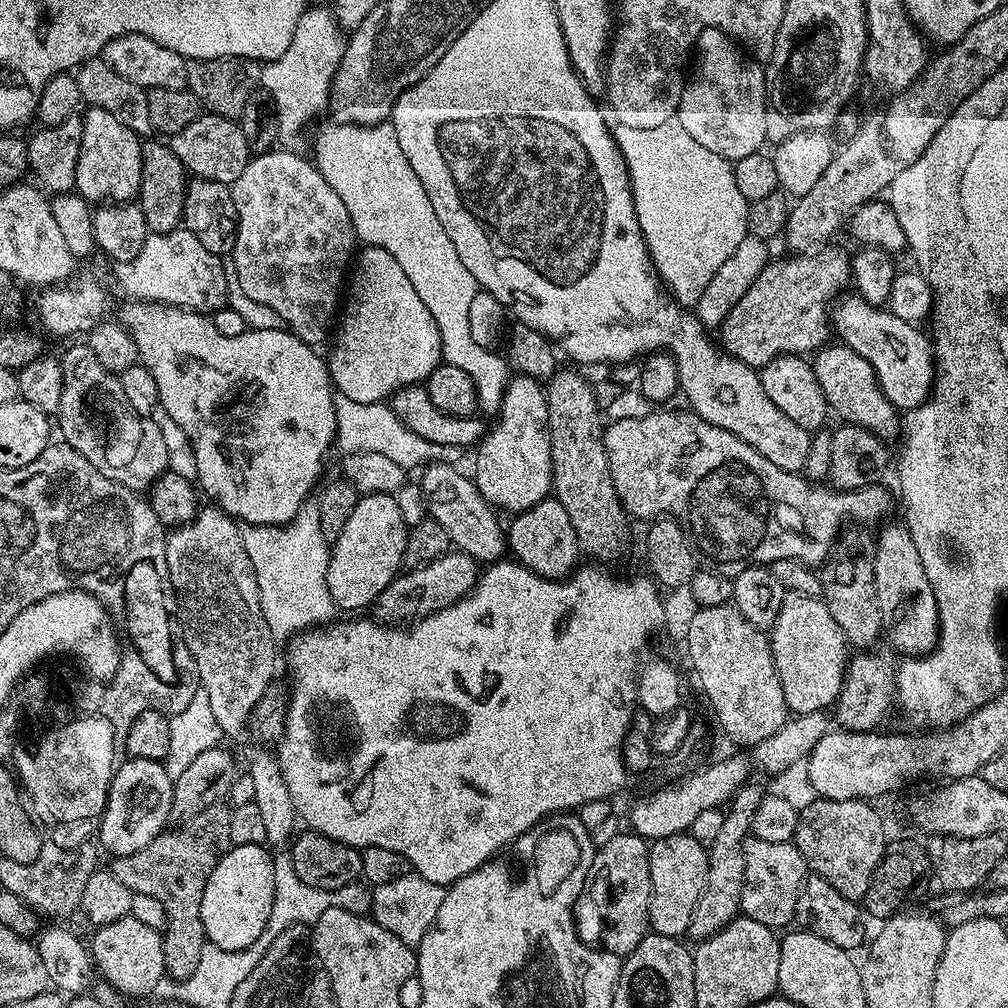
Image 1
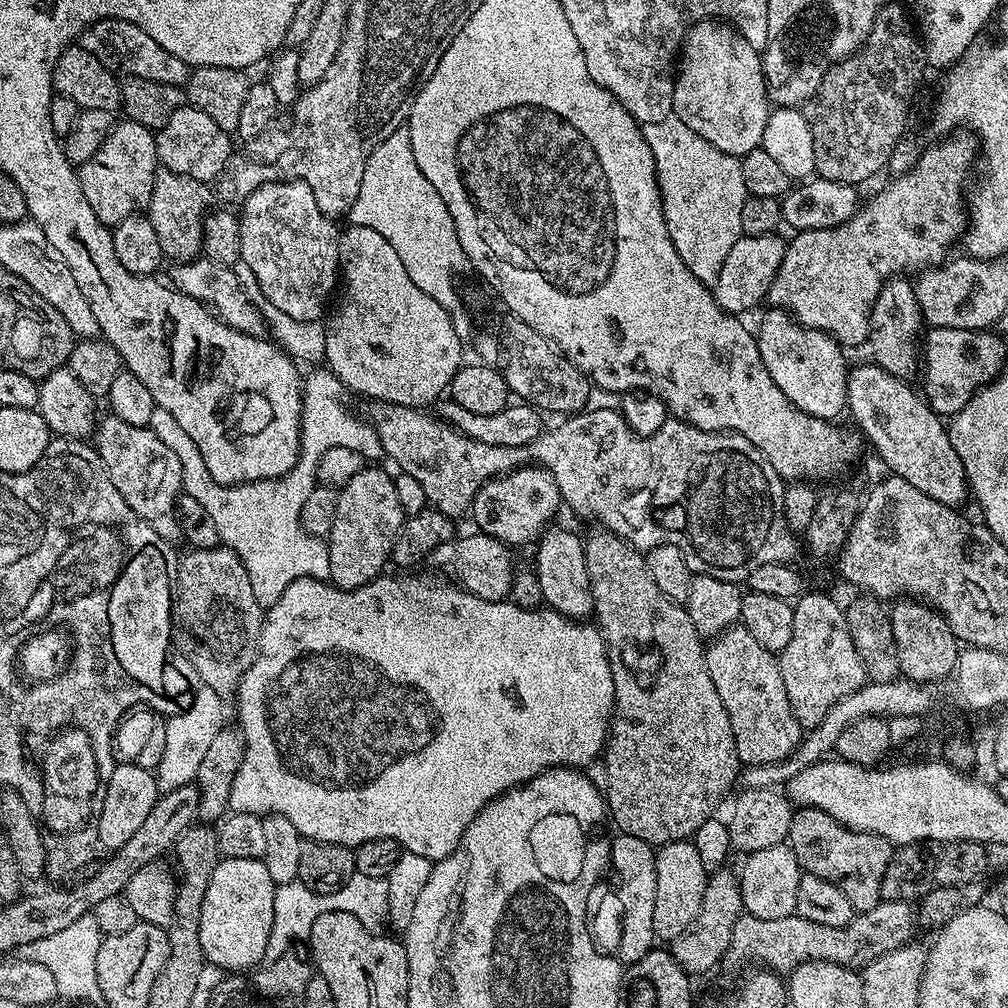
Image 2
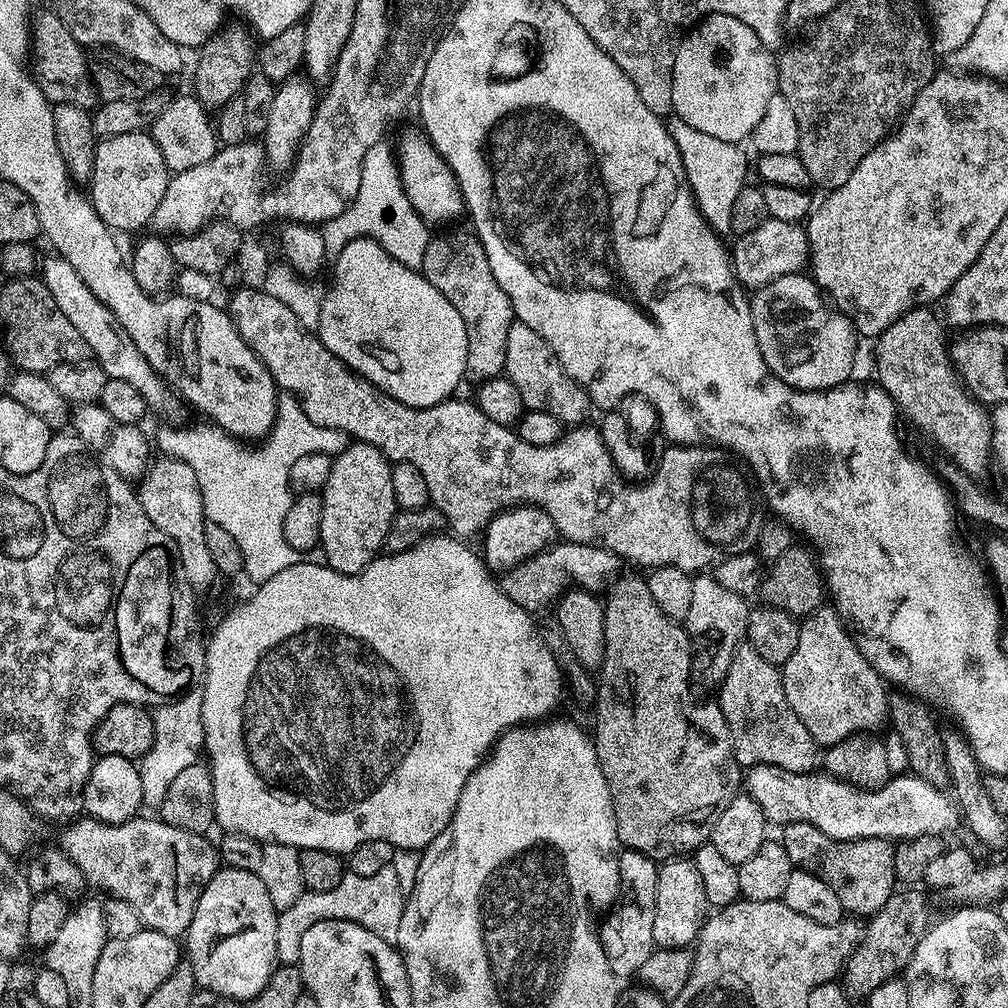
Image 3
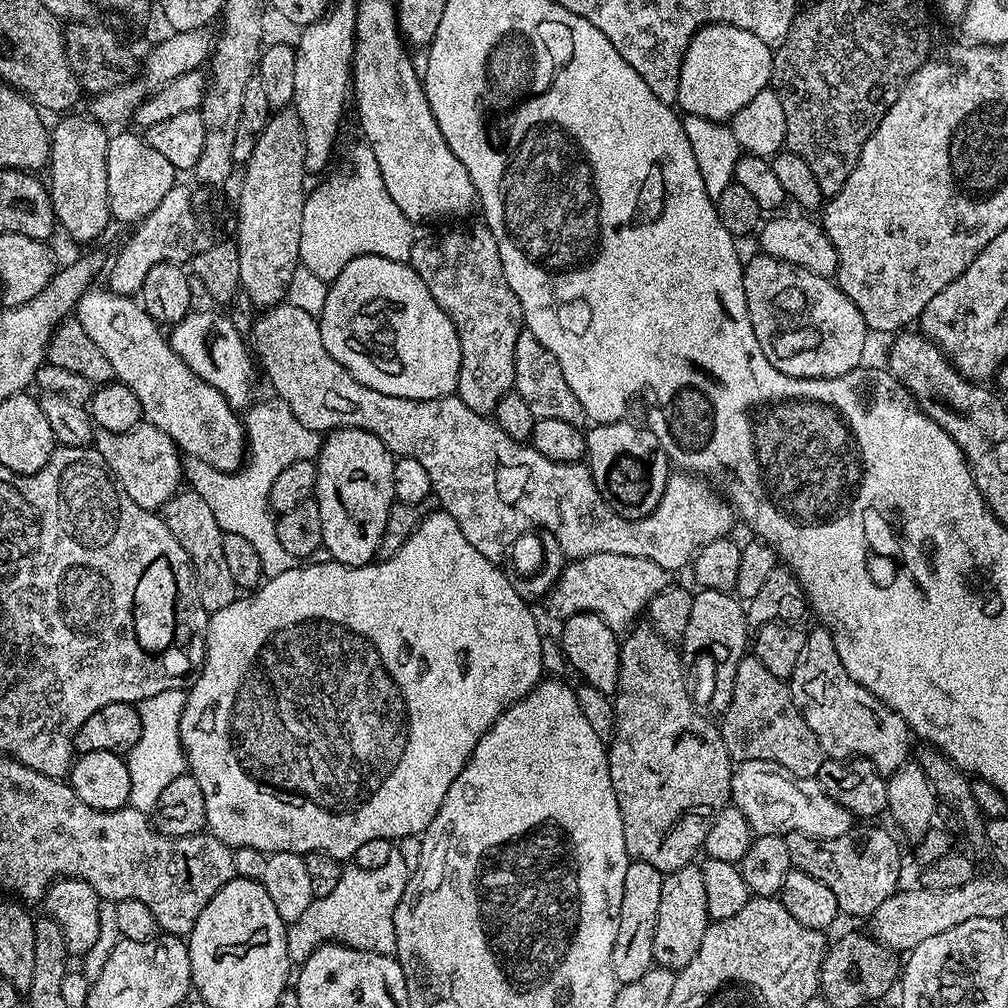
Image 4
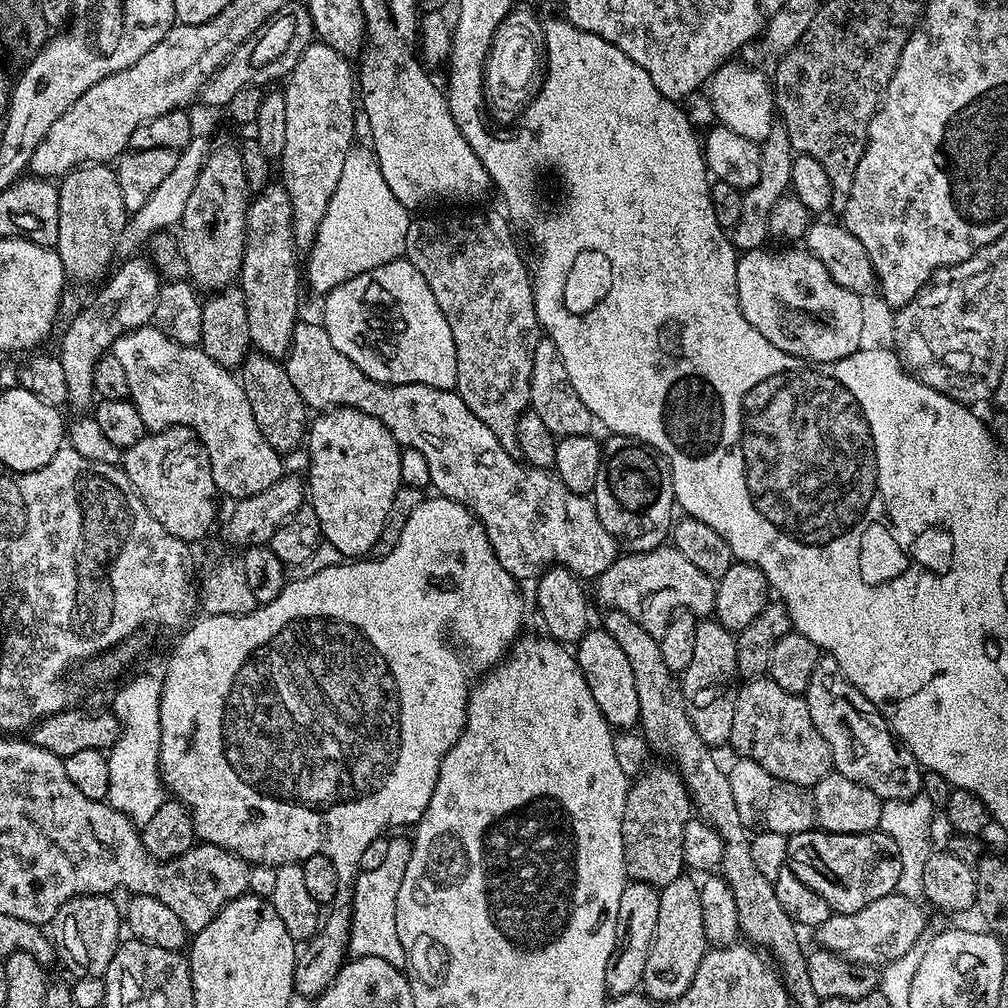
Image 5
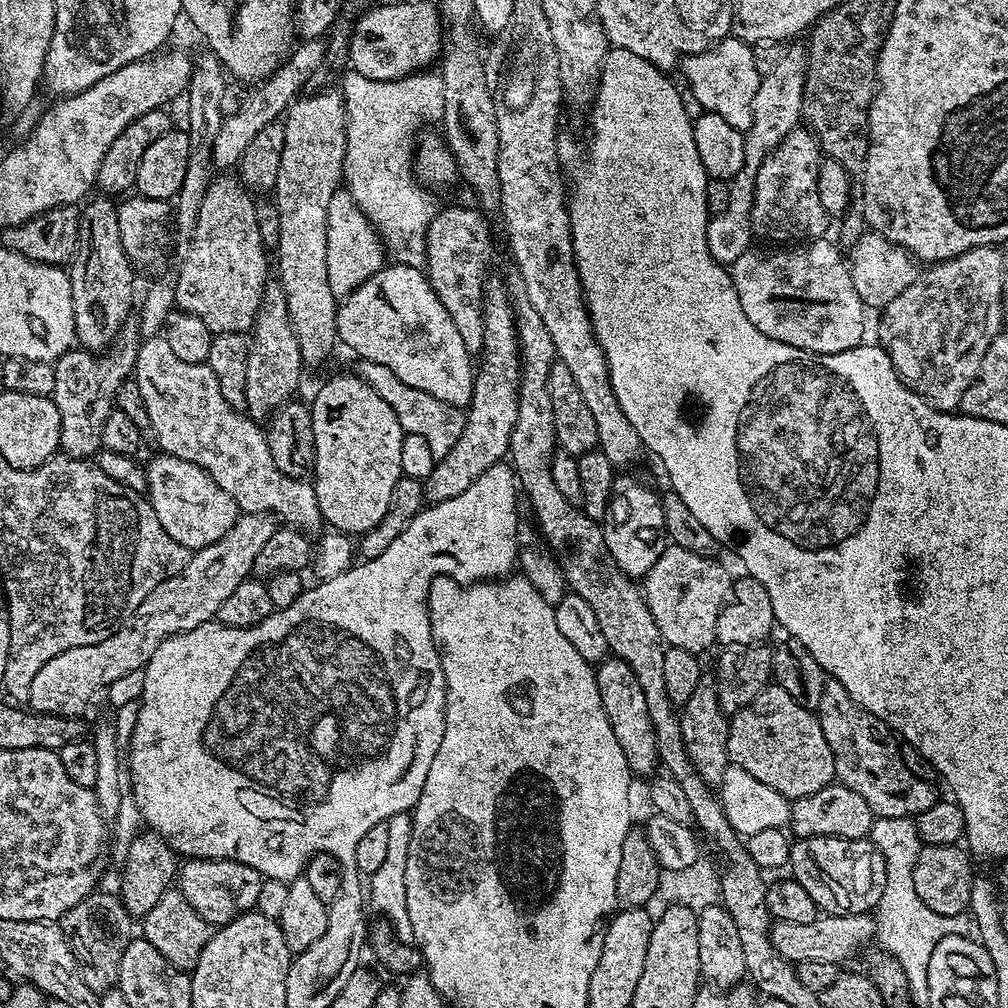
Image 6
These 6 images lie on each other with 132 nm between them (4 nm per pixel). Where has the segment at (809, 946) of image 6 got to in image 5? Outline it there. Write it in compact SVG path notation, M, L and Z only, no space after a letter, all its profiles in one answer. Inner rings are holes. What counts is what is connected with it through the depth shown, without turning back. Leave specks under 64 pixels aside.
M883 896L878 898L878 902L870 902L870 906L862 906L862 910L857 912L838 912L826 918L826 922L822 922L815 929L815 943L828 952L837 952L838 955L859 964L886 965L891 960L902 958L921 943L924 912L920 906L909 896Z

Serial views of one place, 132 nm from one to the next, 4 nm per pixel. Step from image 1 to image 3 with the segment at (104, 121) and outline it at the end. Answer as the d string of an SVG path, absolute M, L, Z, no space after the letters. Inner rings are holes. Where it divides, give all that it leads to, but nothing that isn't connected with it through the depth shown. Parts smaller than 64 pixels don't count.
M147 131L118 134L118 138L100 140L95 149L90 199L98 218L116 234L149 227L170 179L166 162L162 162L162 150L158 150L154 138Z

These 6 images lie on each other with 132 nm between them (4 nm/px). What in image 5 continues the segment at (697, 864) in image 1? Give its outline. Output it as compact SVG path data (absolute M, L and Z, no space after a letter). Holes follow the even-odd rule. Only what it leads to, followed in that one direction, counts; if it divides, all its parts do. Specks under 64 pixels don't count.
M688 874L674 878L660 889L658 898L658 926L654 926L654 942L650 946L650 958L646 958L646 974L642 991L649 1000L671 1002L677 1000L694 982L698 966L710 945L706 930L702 930L702 898L699 883Z

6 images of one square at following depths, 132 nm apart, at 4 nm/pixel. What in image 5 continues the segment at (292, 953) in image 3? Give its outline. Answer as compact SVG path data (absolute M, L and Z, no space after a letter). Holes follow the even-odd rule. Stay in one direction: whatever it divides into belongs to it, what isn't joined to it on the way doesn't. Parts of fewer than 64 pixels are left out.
M396 834L388 840L386 862L374 870L363 870L355 877L352 902L352 928L349 931L347 955L355 958L382 958L390 966L407 969L406 950L402 950L402 941L398 938L396 907L398 889L402 887L402 878L406 875L406 866L410 866L412 857L411 839L404 834Z

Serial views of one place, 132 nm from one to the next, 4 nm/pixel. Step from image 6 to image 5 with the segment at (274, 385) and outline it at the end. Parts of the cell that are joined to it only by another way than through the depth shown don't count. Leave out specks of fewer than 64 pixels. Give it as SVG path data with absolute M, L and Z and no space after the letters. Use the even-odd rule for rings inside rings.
M269 182L262 191L251 197L246 214L246 234L244 253L238 277L238 286L244 292L246 318L250 318L250 338L252 348L257 352L277 358L287 357L292 335L298 323L300 312L300 284L302 288L302 264L296 261L298 249L292 233L292 208L288 205L288 195L283 183Z

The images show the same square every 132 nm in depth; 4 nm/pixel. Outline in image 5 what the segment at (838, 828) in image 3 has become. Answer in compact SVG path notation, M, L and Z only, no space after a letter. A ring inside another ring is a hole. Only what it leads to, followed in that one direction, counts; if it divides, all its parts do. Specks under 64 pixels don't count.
M743 758L737 761L733 768L727 769L727 774L730 778L730 790L734 794L734 803L738 806L738 815L742 817L745 828L786 837L813 831L816 808L812 805L811 795L805 789L794 782L782 782L782 778L774 778L774 774L762 770L758 762Z

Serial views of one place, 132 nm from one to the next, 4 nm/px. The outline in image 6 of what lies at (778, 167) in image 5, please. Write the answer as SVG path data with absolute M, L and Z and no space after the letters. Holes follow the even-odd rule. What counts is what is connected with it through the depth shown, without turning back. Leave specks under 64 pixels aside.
M792 42L787 45L778 58L774 70L763 73L760 77L758 94L754 94L754 118L748 131L744 133L746 158L742 170L730 181L730 202L722 214L712 216L706 230L706 242L713 258L720 264L731 266L735 260L753 247L752 203L754 202L754 182L762 162L795 129L802 120L804 110L804 83L808 73L808 53L803 43Z

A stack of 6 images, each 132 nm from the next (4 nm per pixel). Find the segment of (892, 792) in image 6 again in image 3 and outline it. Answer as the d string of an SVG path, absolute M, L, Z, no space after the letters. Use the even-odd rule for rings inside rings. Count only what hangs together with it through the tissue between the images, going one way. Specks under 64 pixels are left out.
M821 606L800 620L798 646L782 666L782 675L790 710L798 714L817 745L837 744L856 732L871 733L885 723L889 694L886 681L860 653L835 607Z

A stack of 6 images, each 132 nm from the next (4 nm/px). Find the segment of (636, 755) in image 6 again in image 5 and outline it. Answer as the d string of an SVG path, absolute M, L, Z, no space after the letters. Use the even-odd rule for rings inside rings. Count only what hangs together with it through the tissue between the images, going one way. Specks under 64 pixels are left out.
M592 626L574 645L574 655L586 678L586 686L590 686L590 694L594 694L594 702L598 702L598 710L602 710L606 722L616 730L635 729L640 722L638 685L634 683L630 658L626 658L618 641L603 626Z

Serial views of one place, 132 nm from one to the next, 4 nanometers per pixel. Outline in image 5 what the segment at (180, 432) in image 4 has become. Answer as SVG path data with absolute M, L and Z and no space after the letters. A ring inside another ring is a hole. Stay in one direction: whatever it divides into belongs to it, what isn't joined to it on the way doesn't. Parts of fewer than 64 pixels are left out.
M145 326L135 328L119 336L113 342L110 349L110 355L118 358L118 362L122 362L122 366L126 369L126 379L130 381L130 399L133 406L138 410L138 414L142 414L142 422L148 432L160 432L163 428L193 428L201 444L204 445L206 454L210 458L210 470L214 474L214 482L216 483L217 493L232 496L233 501L245 500L248 496L254 494L262 494L262 490L266 490L270 486L274 486L274 482L278 482L286 475L286 468L282 461L281 453L274 450L274 446L270 446L270 442L266 442L266 438L262 438L262 430L258 430L258 422L254 422L254 410L250 410L250 402L246 398L246 390L242 390L239 379L229 369L224 368L218 362L214 362L214 358L210 358L210 354L206 354L204 349L199 346L190 344L179 344L170 338L166 338L166 334L162 334L162 330L158 330L155 326Z

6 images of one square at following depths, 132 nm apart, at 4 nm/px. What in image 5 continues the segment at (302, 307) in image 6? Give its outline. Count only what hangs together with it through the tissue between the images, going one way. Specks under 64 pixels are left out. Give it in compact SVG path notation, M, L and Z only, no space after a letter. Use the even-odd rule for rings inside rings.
M313 42L298 58L298 66L283 85L286 100L286 144L278 157L279 179L292 208L292 233L297 249L312 247L322 214L338 190L346 154L354 147L358 120L358 84L349 57L330 46Z

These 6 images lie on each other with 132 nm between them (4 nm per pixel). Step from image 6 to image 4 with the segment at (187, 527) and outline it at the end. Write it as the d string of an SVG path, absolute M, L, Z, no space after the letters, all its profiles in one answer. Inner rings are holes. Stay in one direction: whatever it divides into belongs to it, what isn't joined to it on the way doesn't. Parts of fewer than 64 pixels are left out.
M142 422L134 430L114 434L97 431L94 436L96 452L108 464L108 469L116 478L120 489L142 510L155 513L181 491L184 480L184 460L182 453L170 434L158 430L154 425Z

